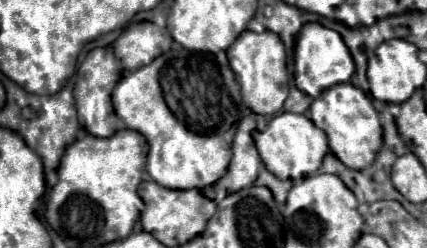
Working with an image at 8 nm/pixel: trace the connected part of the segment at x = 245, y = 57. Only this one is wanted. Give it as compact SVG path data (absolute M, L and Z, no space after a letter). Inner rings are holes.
M244 31L228 49L228 61L236 79L240 83L242 101L258 115L274 115L282 109L288 97L288 71L286 71L286 51L280 37L272 31L254 33Z

